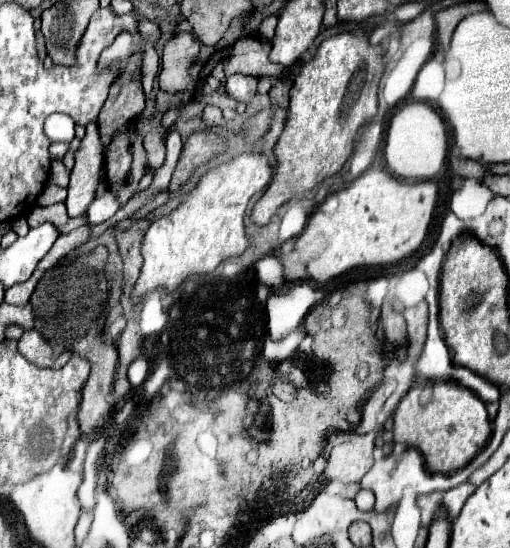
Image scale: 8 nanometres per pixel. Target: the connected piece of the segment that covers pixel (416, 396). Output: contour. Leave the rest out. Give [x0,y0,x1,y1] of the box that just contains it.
[394,380,490,474]

